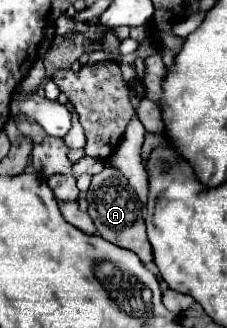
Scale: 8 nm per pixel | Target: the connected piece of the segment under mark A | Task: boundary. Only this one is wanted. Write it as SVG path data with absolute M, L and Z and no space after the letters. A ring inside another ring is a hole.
M105 167L101 173L93 175L91 187L87 191L89 201L89 215L97 227L97 233L107 239L109 243L115 243L123 249L133 251L143 263L153 261L151 245L145 233L145 219L143 219L143 205L139 203L135 191L129 187L125 175L119 169Z

